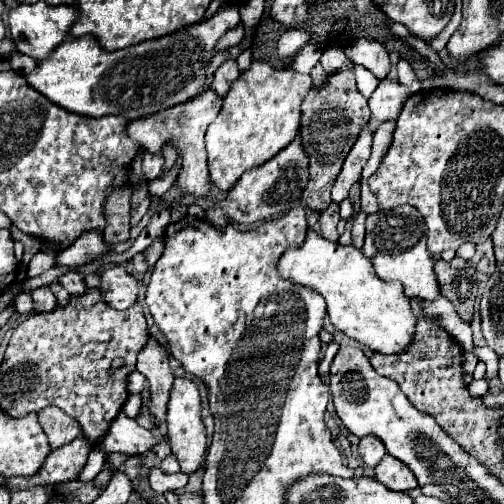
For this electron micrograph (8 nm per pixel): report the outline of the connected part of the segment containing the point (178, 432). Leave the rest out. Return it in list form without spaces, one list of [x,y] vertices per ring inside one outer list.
[[[176,378],[174,380],[174,388],[170,392],[170,402],[168,402],[168,438],[170,438],[170,446],[174,456],[178,458],[182,472],[184,474],[192,474],[196,470],[202,468],[202,460],[206,456],[206,426],[202,422],[202,404],[200,404],[200,394],[194,382],[184,380],[184,378]]]

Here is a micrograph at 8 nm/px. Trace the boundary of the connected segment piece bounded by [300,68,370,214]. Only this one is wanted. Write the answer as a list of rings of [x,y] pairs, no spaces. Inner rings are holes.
[[[340,68],[330,74],[320,88],[312,88],[302,102],[302,124],[300,138],[302,148],[310,158],[310,180],[302,192],[304,204],[314,212],[324,212],[330,206],[330,188],[342,168],[344,158],[354,146],[362,126],[370,120],[368,100],[358,92],[352,68]]]

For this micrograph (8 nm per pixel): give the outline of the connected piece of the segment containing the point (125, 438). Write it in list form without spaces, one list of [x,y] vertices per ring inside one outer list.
[[[120,412],[120,416],[116,416],[116,424],[108,428],[108,436],[104,436],[104,444],[100,444],[100,450],[108,454],[122,452],[128,456],[136,456],[144,454],[154,444],[156,440],[150,430],[138,426],[138,422],[128,418],[126,412]]]

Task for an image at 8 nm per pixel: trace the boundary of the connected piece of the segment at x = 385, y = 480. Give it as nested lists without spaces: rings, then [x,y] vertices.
[[[386,454],[374,470],[378,472],[378,480],[380,480],[386,488],[390,488],[390,490],[408,492],[408,490],[412,490],[412,488],[418,486],[416,476],[412,476],[410,468],[408,468],[404,462],[396,460],[394,456],[388,456],[388,454]]]

